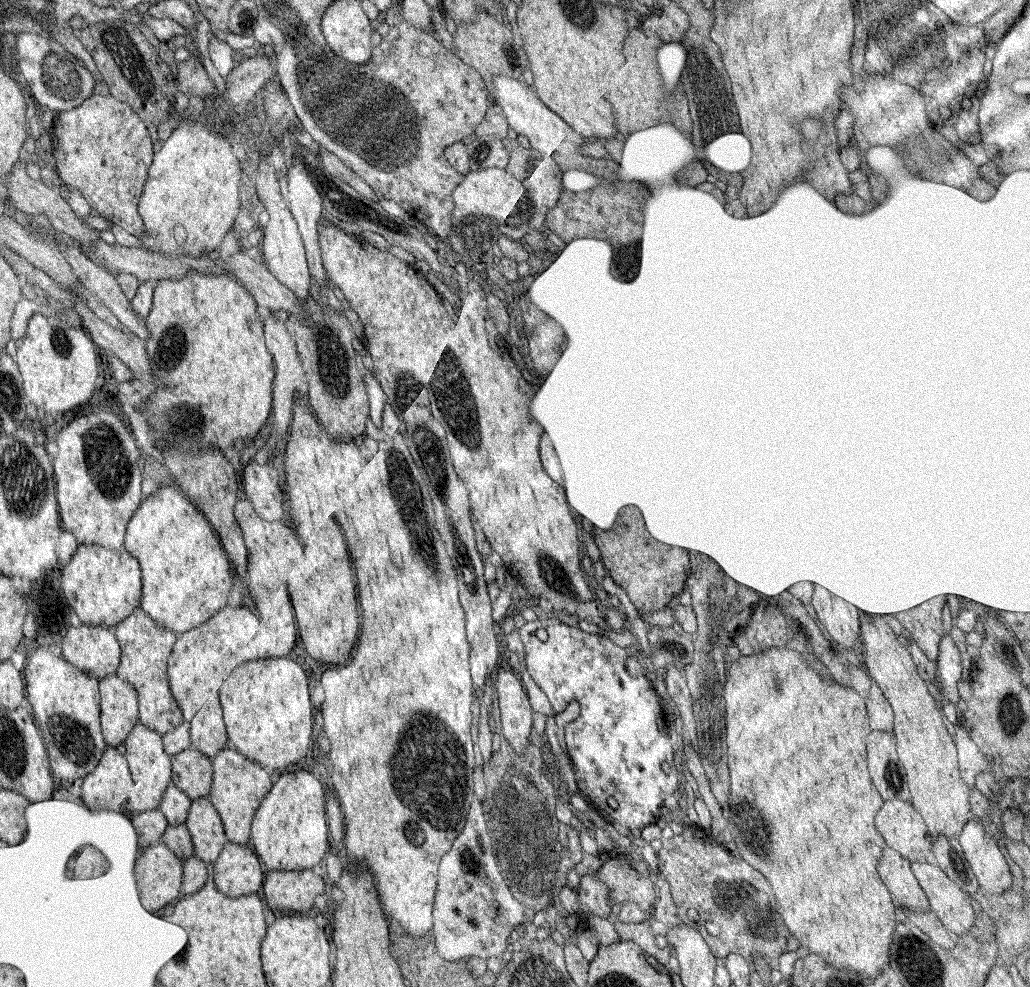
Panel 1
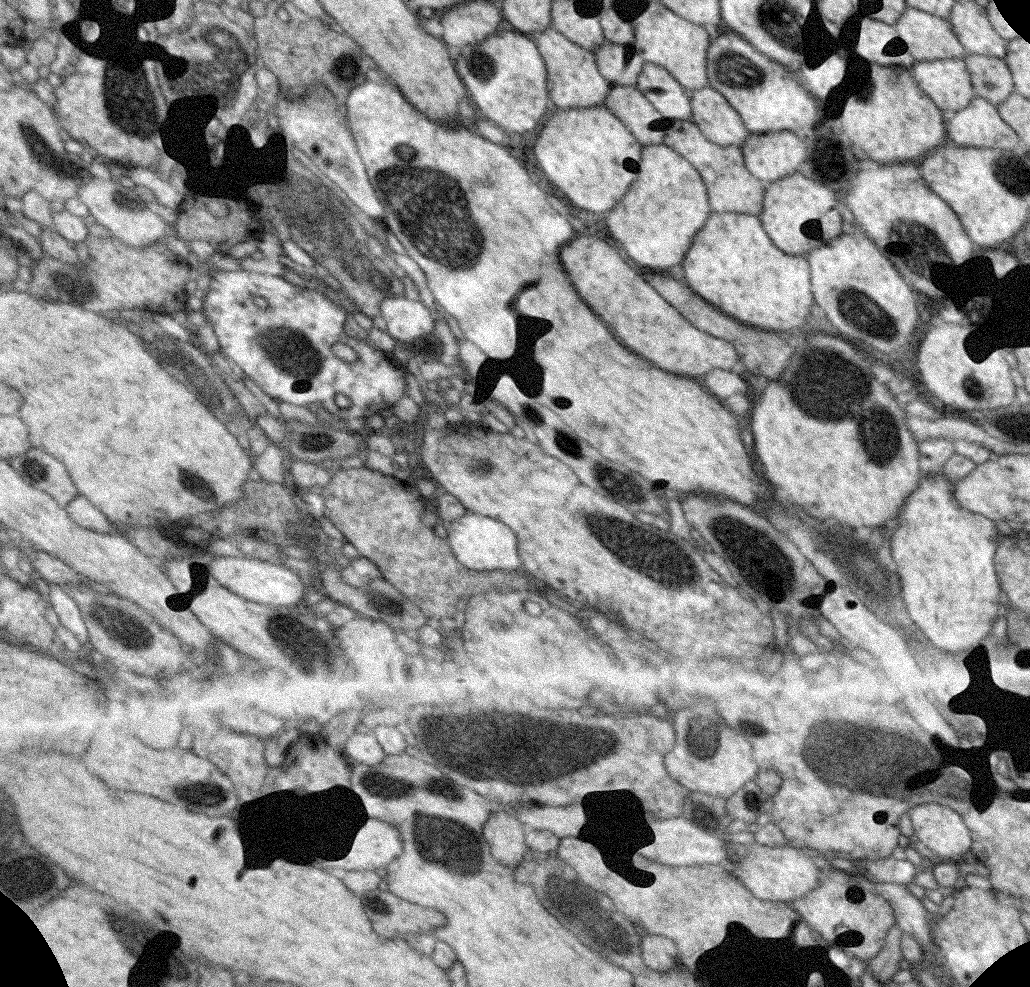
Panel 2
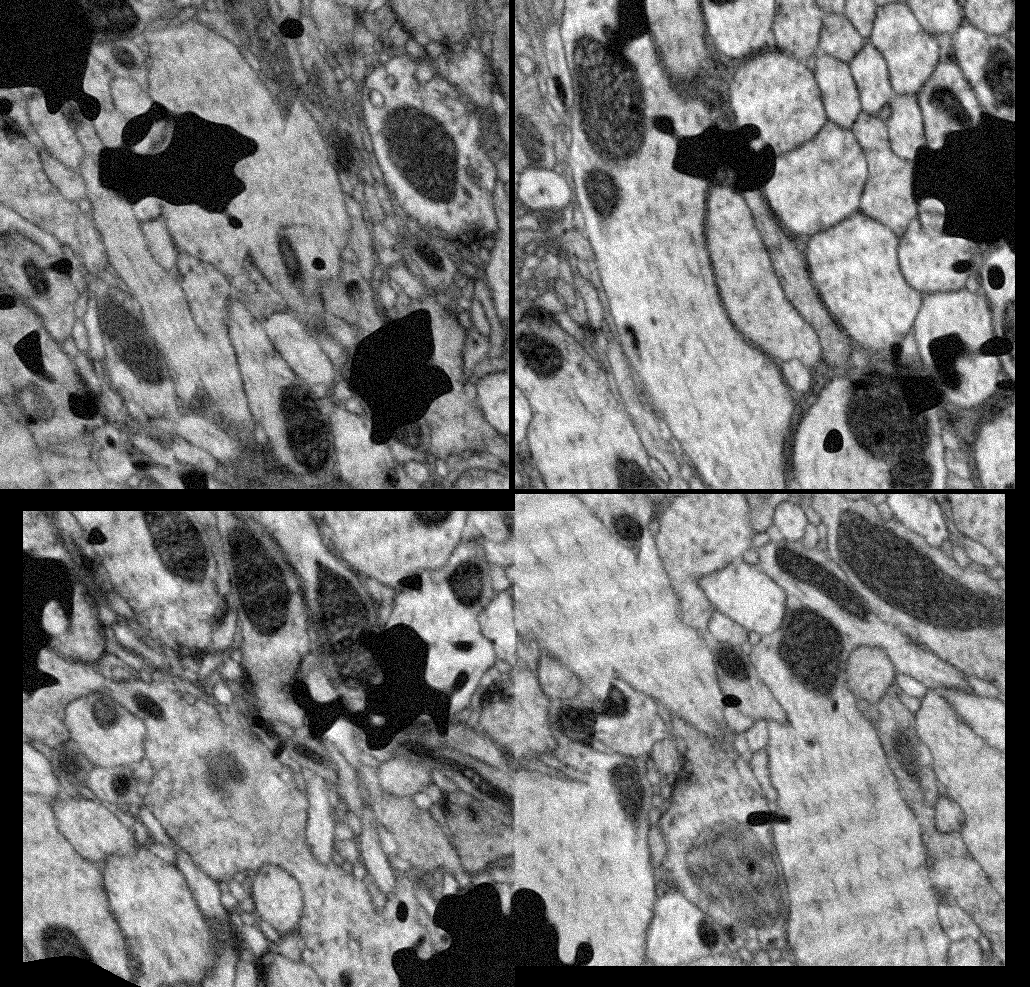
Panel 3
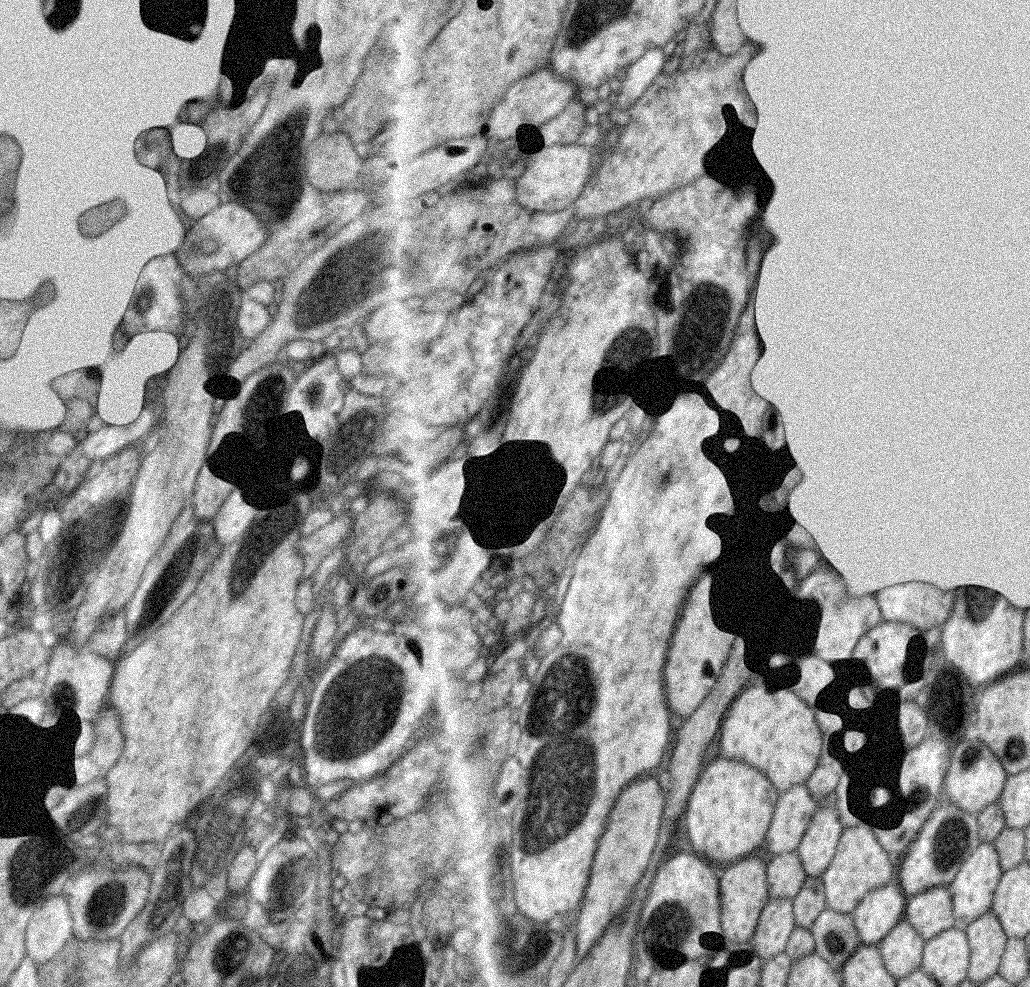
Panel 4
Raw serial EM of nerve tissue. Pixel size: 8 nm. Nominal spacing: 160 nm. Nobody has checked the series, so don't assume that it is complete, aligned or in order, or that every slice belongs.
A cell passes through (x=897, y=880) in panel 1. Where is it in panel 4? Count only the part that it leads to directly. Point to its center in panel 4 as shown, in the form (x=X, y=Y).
(x=107, y=742)

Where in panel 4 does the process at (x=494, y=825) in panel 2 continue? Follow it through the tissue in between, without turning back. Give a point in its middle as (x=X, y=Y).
(x=332, y=162)

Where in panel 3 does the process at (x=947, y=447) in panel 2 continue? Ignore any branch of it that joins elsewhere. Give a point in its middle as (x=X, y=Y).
(x=514, y=551)

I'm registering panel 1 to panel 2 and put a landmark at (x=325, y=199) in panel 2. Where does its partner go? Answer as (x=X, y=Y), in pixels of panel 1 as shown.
(x=512, y=841)

